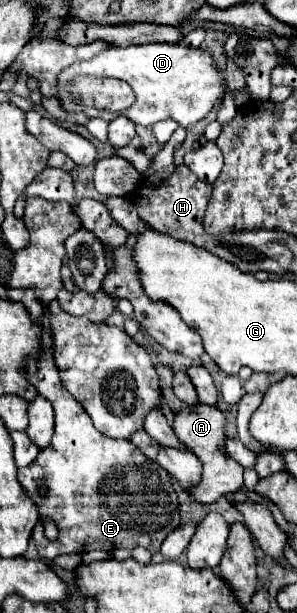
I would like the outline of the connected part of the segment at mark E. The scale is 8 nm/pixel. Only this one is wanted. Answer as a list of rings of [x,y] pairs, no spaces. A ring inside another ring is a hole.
[[[40,345],[40,355],[38,357],[26,357],[24,365],[26,379],[36,387],[38,395],[48,399],[54,407],[54,437],[52,443],[42,449],[36,457],[36,461],[24,469],[18,469],[18,481],[22,489],[30,495],[34,505],[38,507],[38,513],[42,519],[52,517],[58,527],[60,535],[56,541],[48,541],[44,537],[42,521],[34,527],[34,541],[40,557],[44,559],[56,559],[58,555],[64,553],[84,553],[84,551],[114,551],[114,549],[134,549],[134,547],[146,547],[152,553],[158,553],[162,541],[166,539],[168,533],[172,533],[180,525],[180,511],[178,511],[178,497],[172,487],[172,477],[162,469],[156,461],[150,461],[140,453],[136,445],[130,441],[120,441],[120,439],[110,439],[102,435],[94,425],[88,413],[82,409],[78,401],[62,387],[56,361],[52,351],[44,349]],[[44,481],[48,487],[48,495],[40,497],[38,495],[38,483]]]

